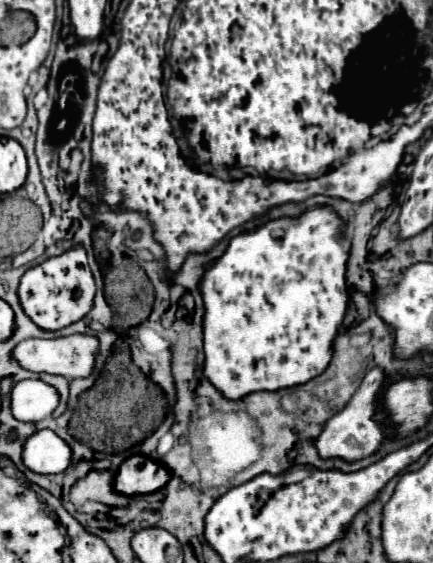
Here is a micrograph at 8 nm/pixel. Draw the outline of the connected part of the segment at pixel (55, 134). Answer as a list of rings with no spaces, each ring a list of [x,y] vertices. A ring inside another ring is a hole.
[[[66,37],[64,41],[60,41],[58,49],[56,49],[56,57],[52,63],[52,73],[50,73],[50,81],[48,81],[48,101],[42,109],[38,109],[38,131],[36,131],[36,159],[38,159],[38,167],[40,167],[40,175],[42,175],[42,183],[46,187],[48,199],[52,205],[62,201],[62,193],[58,183],[64,181],[64,173],[70,165],[70,153],[72,149],[78,147],[76,141],[76,129],[92,129],[92,117],[96,111],[96,93],[98,93],[98,71],[92,69],[94,63],[94,55],[96,55],[96,43],[94,45],[74,45],[74,37]]]

